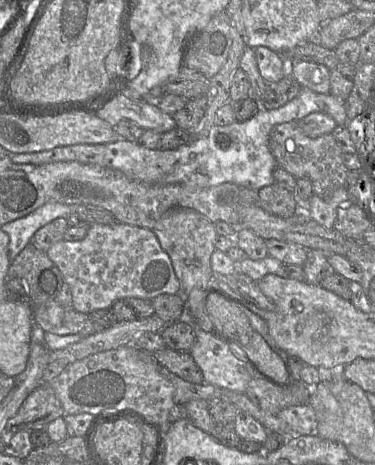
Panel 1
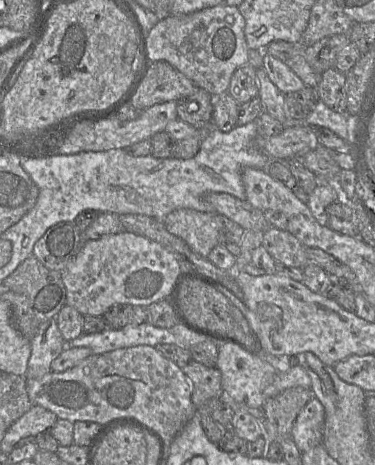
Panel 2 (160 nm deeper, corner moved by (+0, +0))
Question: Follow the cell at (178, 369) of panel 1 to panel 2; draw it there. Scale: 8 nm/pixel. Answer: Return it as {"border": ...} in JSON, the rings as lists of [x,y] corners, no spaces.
{"border":[[[191,360],[182,371],[192,384],[192,403],[196,409],[209,400],[218,399],[223,393],[221,373],[216,367]]]}

